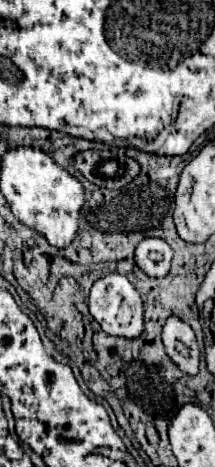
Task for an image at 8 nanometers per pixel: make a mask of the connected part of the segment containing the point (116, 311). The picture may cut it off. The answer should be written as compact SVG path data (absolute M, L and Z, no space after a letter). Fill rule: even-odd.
M112 272L112 274L106 274L104 278L96 280L92 284L92 288L90 288L88 308L90 308L90 314L94 316L94 320L100 324L100 328L106 334L136 338L142 332L142 314L144 314L142 298L140 298L136 288L130 284L130 280L124 274Z

